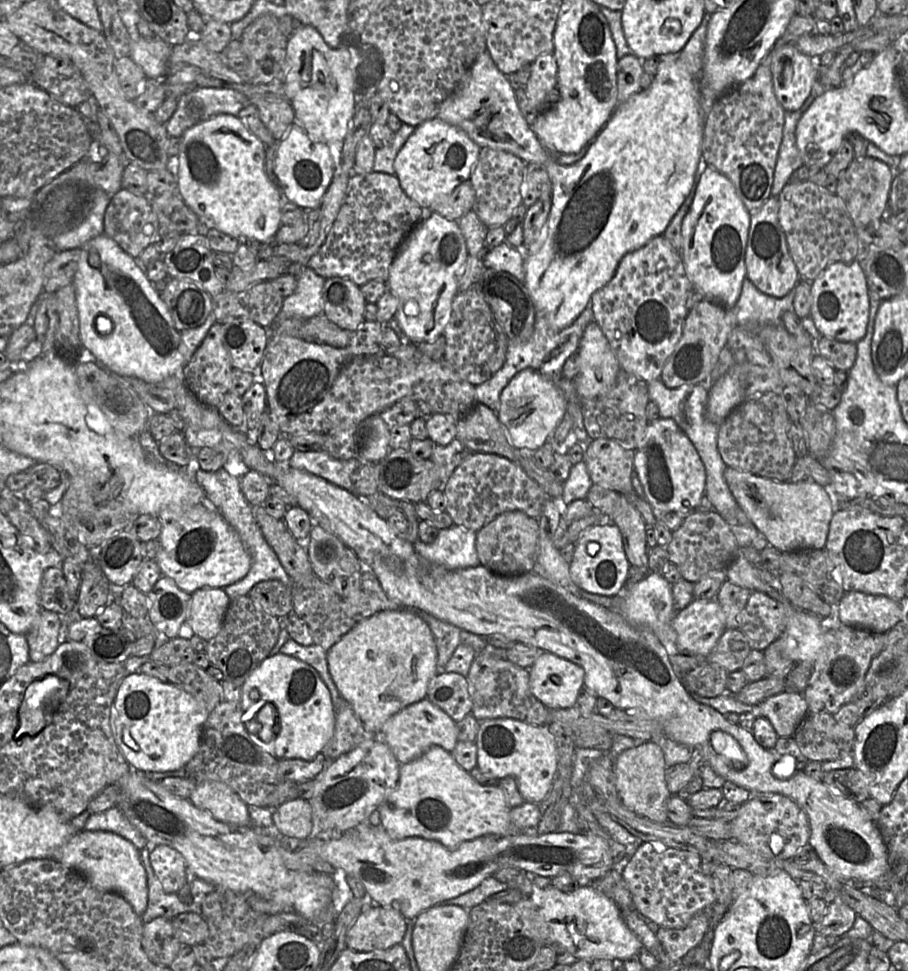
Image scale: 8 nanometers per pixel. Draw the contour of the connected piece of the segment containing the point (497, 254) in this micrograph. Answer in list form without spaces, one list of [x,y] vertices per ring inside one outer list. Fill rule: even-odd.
[[[504,241],[499,246],[484,251],[483,260],[485,268],[506,271],[524,283],[524,254],[521,249],[516,249]]]

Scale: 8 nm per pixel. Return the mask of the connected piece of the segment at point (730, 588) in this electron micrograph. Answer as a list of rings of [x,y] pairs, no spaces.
[[[726,580],[720,587],[715,599],[725,616],[727,629],[738,629],[740,614],[747,604],[751,591]]]

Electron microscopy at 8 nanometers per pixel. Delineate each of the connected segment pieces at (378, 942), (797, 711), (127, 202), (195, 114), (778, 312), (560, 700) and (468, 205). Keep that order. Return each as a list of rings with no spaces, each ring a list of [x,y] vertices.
[[[366,907],[347,932],[346,947],[356,952],[386,950],[400,944],[407,921],[397,907]]]
[[[786,691],[765,699],[756,709],[757,716],[771,722],[778,737],[792,737],[810,712],[803,694]]]
[[[125,188],[111,197],[104,216],[104,233],[113,239],[125,252],[134,258],[158,241],[160,224],[149,196],[135,194]]]
[[[196,88],[178,99],[178,106],[166,129],[170,137],[181,137],[190,127],[218,114],[238,116],[239,112],[249,104],[249,99],[243,93],[229,88]]]
[[[746,277],[733,310],[733,323],[756,334],[758,327],[781,323],[782,314],[793,309],[794,289],[784,297],[767,295]]]
[[[542,653],[529,668],[530,689],[549,710],[570,708],[584,686],[585,671],[552,653]]]
[[[470,180],[457,186],[450,195],[441,195],[429,207],[431,212],[438,213],[449,220],[458,221],[472,210],[474,188]]]

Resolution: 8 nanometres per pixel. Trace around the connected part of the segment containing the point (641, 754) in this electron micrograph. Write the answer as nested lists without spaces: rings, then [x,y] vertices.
[[[655,741],[624,750],[614,762],[616,787],[622,803],[637,814],[657,823],[666,823],[667,801],[672,796],[666,783],[663,751]]]

